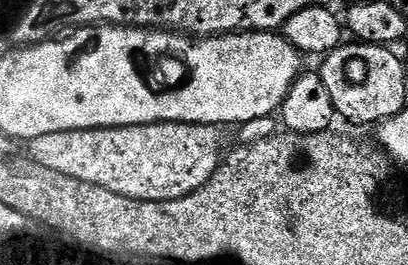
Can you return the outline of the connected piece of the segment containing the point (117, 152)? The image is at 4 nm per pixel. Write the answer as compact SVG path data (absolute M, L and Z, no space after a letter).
M159 121L121 129L79 129L42 135L27 142L27 156L50 171L106 187L118 195L147 201L182 199L198 191L220 168L221 130L215 125Z

